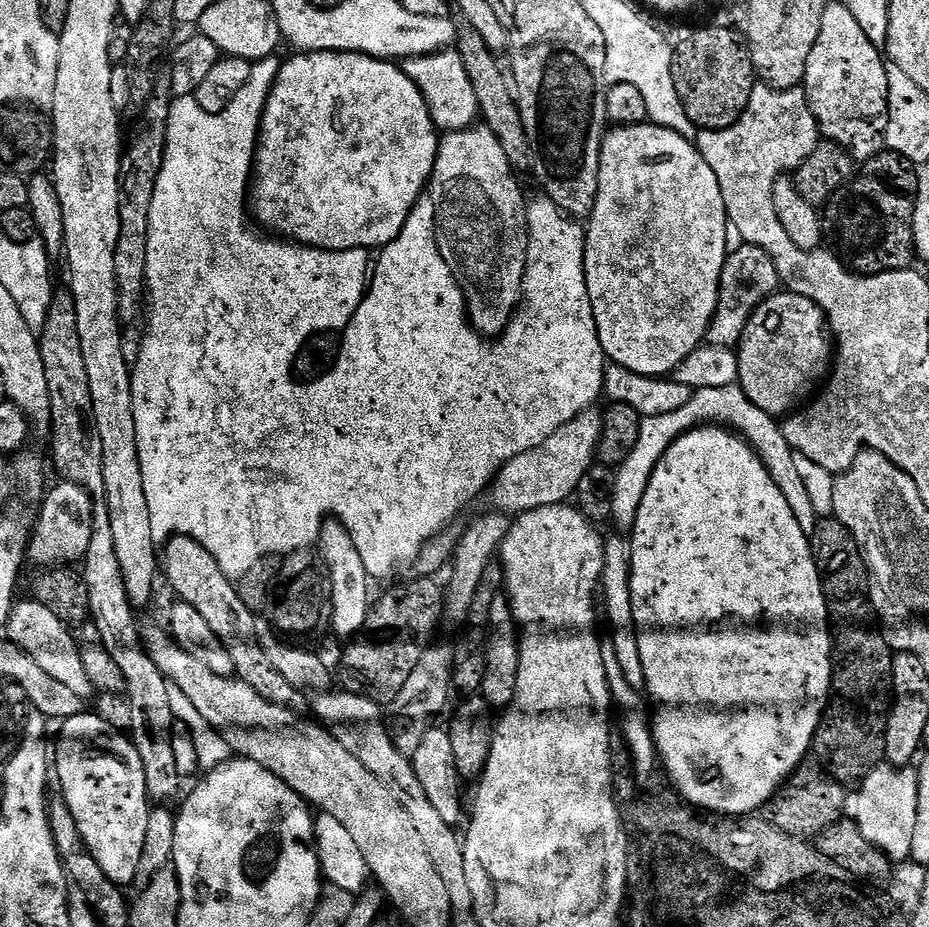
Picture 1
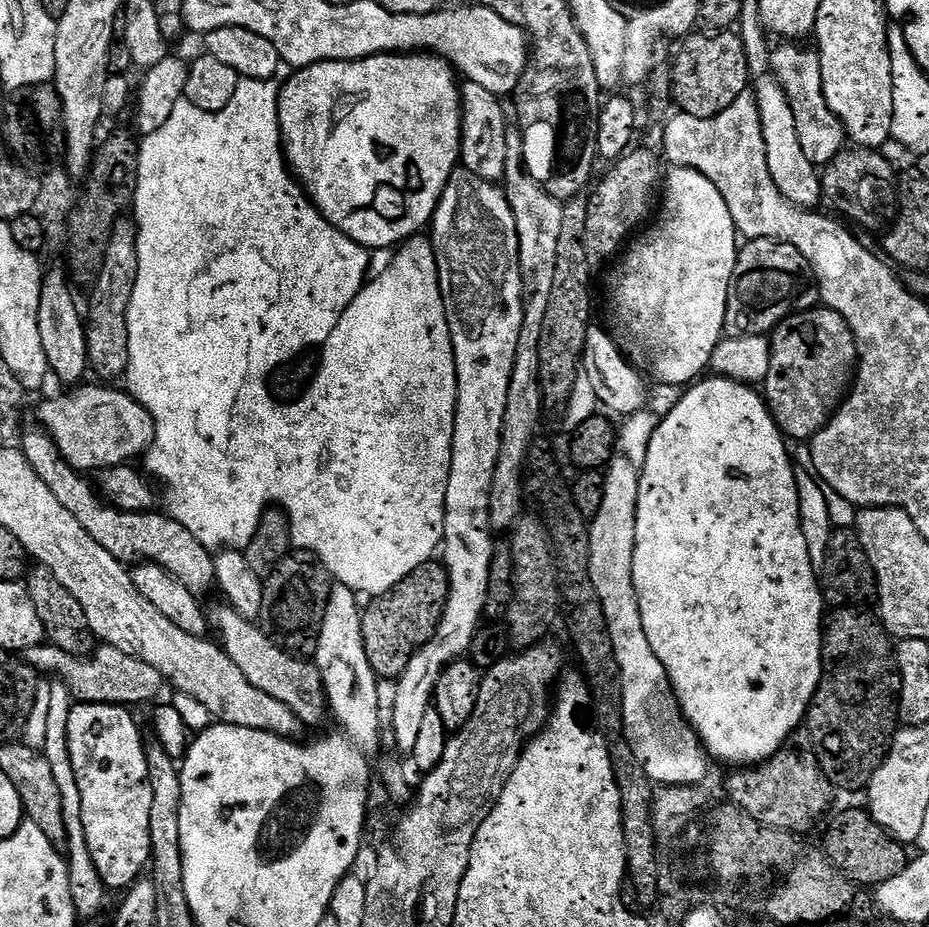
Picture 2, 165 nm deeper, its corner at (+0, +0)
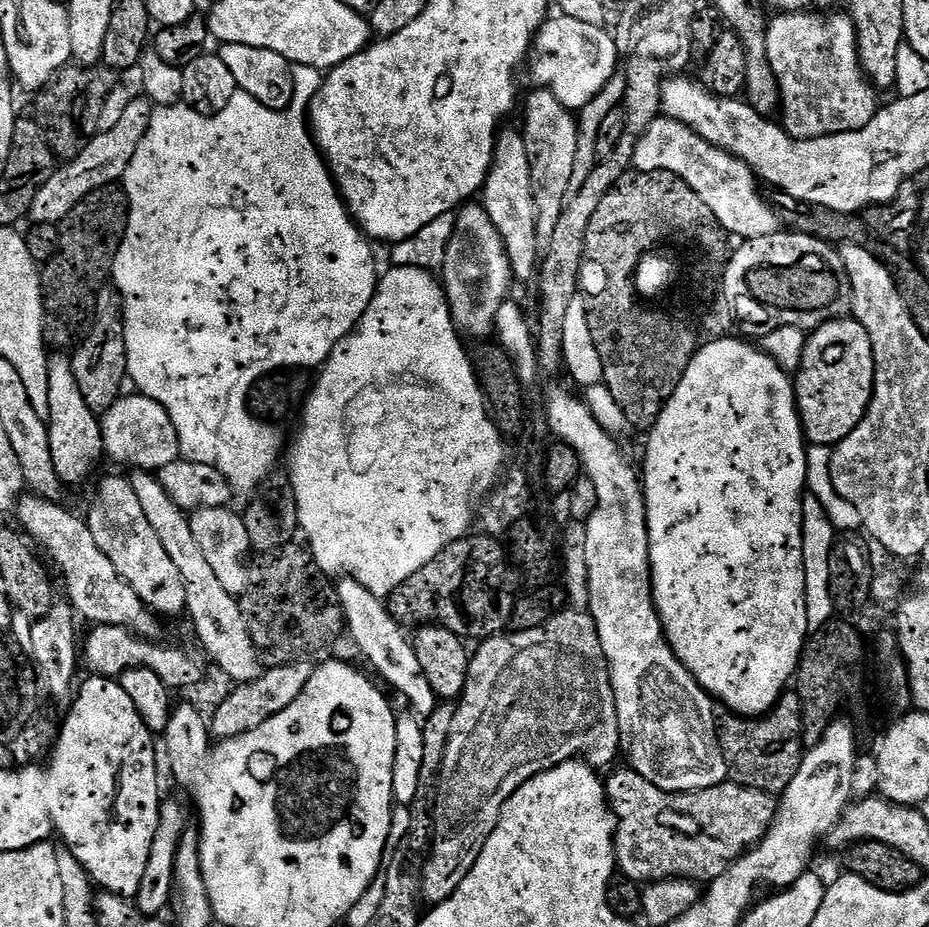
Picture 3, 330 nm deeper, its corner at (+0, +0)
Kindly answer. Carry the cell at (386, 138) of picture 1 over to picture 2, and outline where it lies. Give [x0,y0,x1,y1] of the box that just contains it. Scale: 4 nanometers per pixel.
[280,54,464,249]

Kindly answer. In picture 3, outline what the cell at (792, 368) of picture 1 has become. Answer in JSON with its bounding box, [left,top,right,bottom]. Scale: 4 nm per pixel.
[794,318,874,446]

